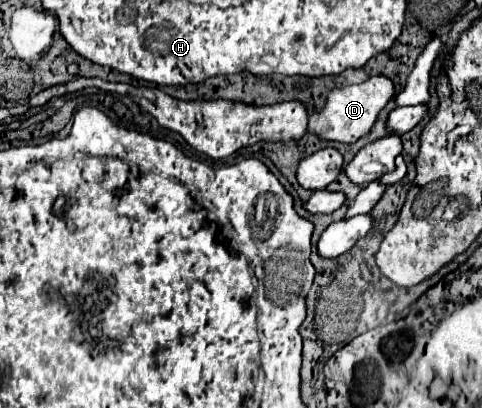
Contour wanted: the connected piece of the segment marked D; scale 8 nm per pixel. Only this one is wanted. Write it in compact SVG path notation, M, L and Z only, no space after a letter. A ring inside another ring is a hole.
M373 75L361 85L337 87L327 95L327 103L325 103L323 111L309 117L309 131L317 133L319 137L329 139L329 141L355 143L357 139L369 135L369 131L373 129L379 113L393 99L393 95L395 95L395 85L385 75Z

